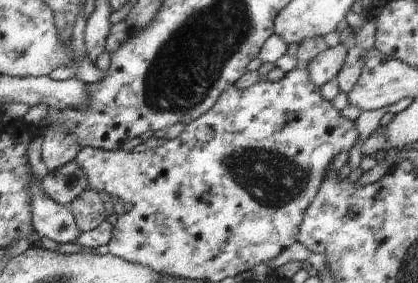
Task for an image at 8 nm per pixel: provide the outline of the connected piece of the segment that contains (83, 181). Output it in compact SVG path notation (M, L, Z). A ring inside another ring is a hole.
M72 161L60 169L49 171L42 180L44 191L48 197L59 202L62 206L68 206L90 188L87 174L84 169Z

